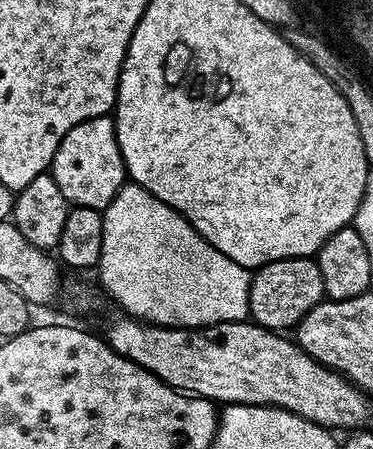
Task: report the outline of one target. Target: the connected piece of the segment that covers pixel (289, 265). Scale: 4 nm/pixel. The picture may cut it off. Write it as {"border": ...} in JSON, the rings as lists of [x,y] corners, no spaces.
{"border":[[[315,258],[279,259],[255,268],[250,285],[248,314],[251,322],[269,331],[287,332],[310,313],[325,298],[322,285],[322,269],[318,269]]]}

